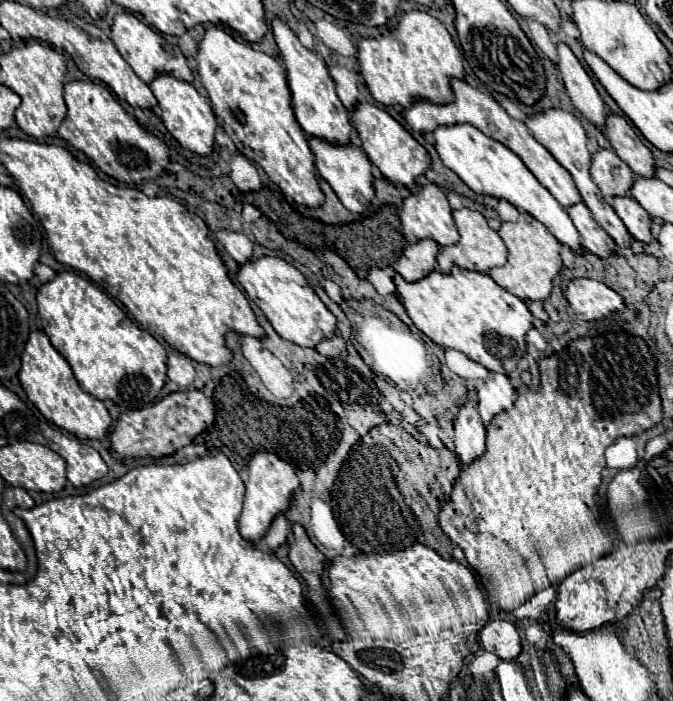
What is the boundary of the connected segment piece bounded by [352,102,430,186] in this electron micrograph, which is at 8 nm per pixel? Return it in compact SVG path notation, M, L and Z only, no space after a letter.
M362 102L354 108L352 112L352 124L358 132L358 138L362 140L362 148L368 154L370 162L376 164L382 172L382 176L394 184L402 186L412 186L418 176L422 176L430 168L430 154L426 152L424 146L420 146L408 130L402 128L386 110Z

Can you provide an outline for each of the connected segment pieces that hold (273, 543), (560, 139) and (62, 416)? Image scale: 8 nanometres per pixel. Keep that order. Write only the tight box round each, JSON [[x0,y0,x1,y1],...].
[[264,514,290,550],[524,108,630,246],[18,330,112,438]]

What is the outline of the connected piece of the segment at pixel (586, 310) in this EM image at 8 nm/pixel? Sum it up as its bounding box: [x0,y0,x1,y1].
[564,278,624,320]

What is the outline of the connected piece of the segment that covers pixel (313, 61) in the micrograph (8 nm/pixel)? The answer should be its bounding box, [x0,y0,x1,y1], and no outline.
[272,18,352,144]

